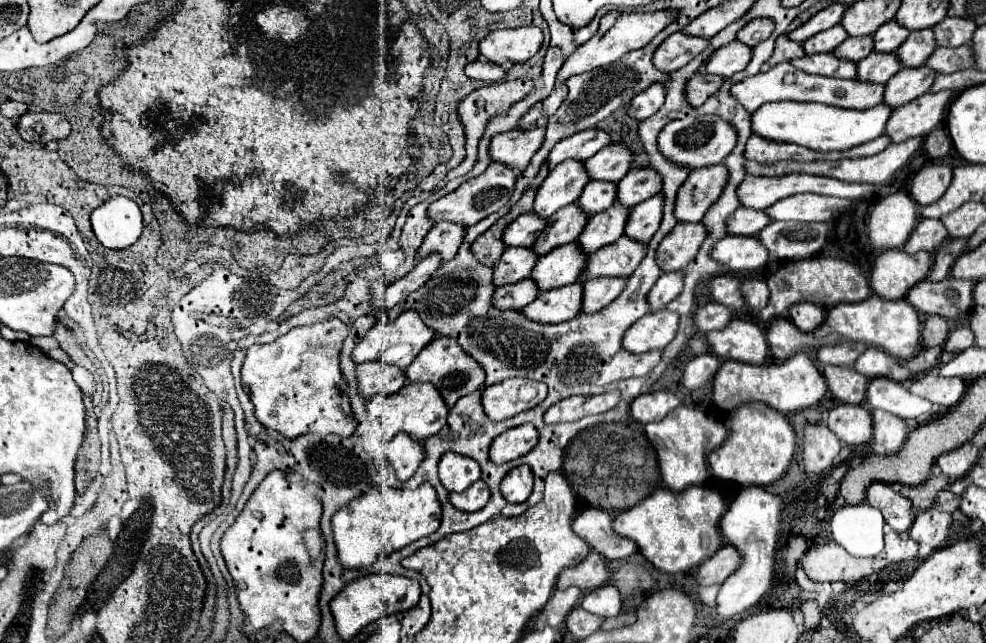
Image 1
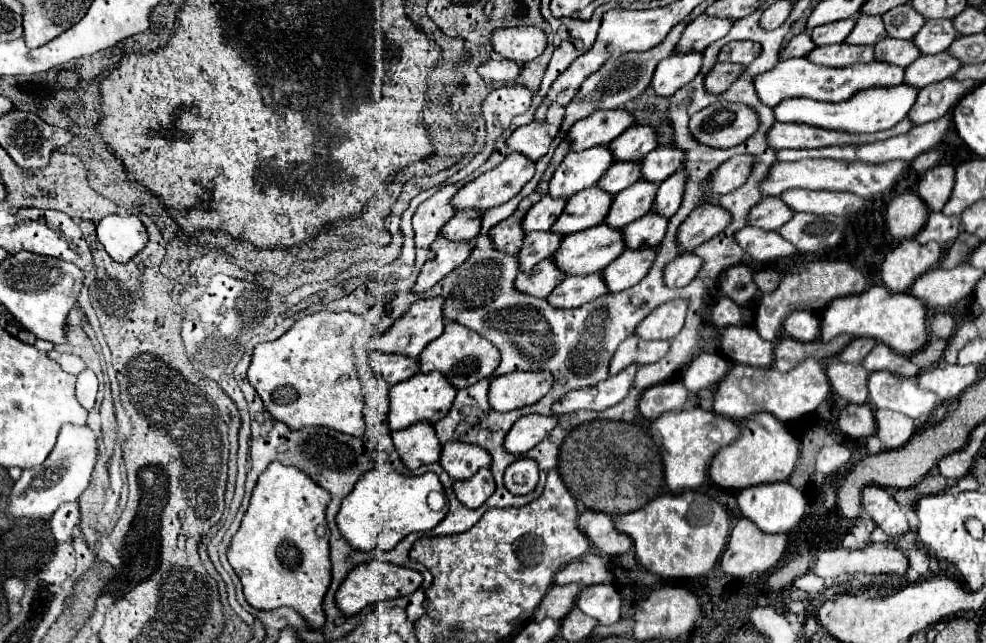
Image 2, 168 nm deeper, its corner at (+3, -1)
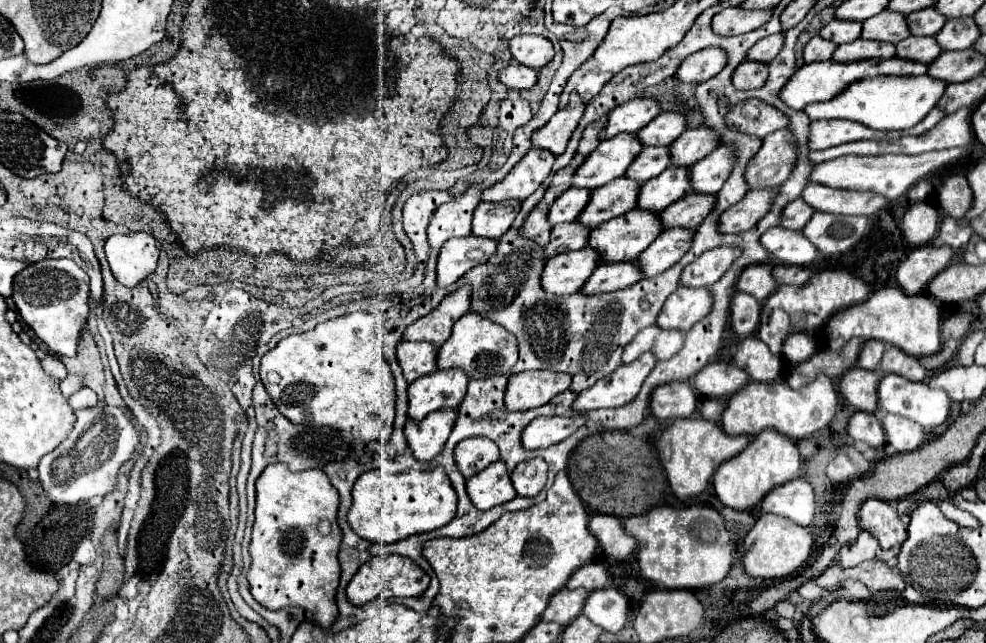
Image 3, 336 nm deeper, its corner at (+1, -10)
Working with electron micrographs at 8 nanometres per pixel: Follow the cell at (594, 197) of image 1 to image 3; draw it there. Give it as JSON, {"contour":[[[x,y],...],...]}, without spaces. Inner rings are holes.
{"contour":[[[644,147],[628,167],[626,177],[638,183],[646,183],[648,179],[658,177],[658,173],[662,173],[668,165],[670,165],[668,147]]]}

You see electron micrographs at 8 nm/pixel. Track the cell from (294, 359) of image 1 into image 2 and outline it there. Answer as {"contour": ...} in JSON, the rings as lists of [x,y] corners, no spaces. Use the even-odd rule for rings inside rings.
{"contour":[[[316,312],[296,320],[290,330],[276,338],[274,342],[264,342],[254,348],[252,362],[248,368],[248,380],[264,400],[264,406],[272,416],[290,428],[304,428],[304,426],[328,426],[336,428],[350,436],[364,434],[364,394],[362,382],[356,372],[352,344],[356,334],[364,328],[364,318],[354,312]]]}

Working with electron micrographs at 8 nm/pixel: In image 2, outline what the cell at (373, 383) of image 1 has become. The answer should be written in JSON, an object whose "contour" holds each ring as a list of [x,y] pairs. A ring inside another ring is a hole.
{"contour":[[[380,350],[372,352],[372,364],[388,384],[398,384],[420,372],[420,364],[416,358],[408,358],[402,354],[386,354]]]}

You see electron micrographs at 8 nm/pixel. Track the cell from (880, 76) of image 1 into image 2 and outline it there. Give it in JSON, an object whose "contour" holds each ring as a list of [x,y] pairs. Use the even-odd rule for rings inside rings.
{"contour":[[[886,38],[880,44],[874,46],[874,58],[878,60],[886,60],[892,64],[900,64],[900,66],[910,66],[918,56],[920,50],[916,48],[916,44],[912,40],[898,40],[898,38]]]}

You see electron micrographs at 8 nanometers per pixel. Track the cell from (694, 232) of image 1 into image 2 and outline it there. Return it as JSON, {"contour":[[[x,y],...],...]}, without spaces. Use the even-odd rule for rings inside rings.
{"contour":[[[702,204],[680,226],[678,244],[684,248],[684,252],[692,252],[692,248],[700,246],[704,240],[710,240],[712,236],[726,230],[730,222],[732,216],[726,208],[718,204]]]}

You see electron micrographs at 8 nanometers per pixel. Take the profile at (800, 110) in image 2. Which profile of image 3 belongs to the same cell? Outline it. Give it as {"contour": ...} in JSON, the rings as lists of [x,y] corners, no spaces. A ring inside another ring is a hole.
{"contour":[[[922,75],[922,77],[872,77],[872,79],[856,81],[840,97],[834,97],[832,101],[806,105],[804,113],[812,121],[848,119],[848,121],[858,121],[858,123],[862,123],[870,129],[878,129],[878,131],[910,129],[936,107],[944,89],[946,89],[944,81],[932,79],[928,75]]]}

